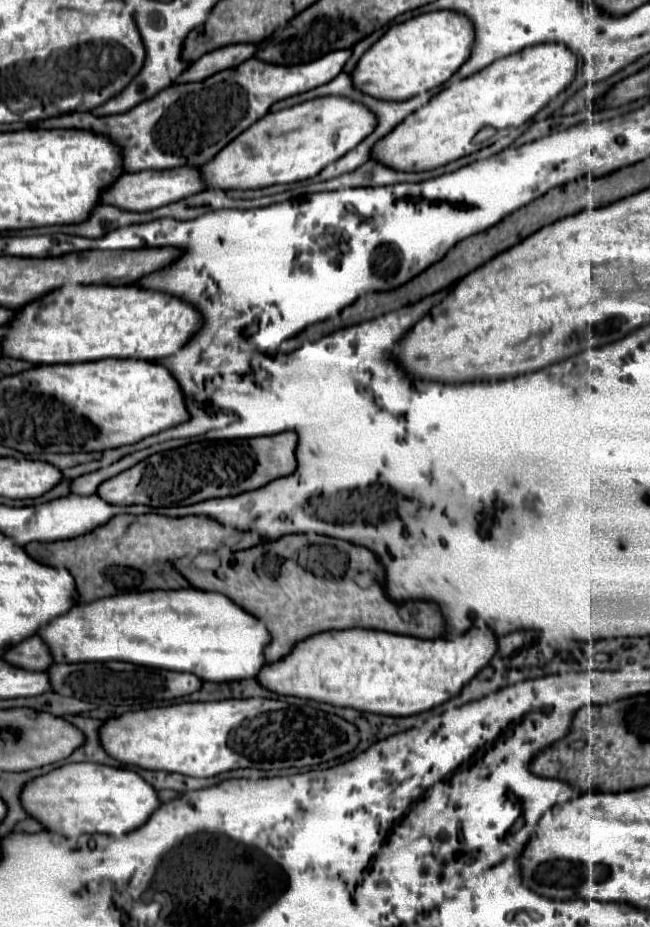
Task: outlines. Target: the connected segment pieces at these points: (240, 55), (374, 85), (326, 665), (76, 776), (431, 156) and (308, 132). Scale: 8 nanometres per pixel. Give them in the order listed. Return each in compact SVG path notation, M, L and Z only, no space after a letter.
M234 44L234 46L224 46L218 50L212 50L204 56L200 56L196 62L192 62L188 66L186 72L182 72L182 76L178 76L178 82L198 82L198 80L206 80L208 76L226 70L226 68L234 68L240 62L252 58L256 52L254 44Z
M438 10L414 16L394 24L378 42L374 42L352 70L352 84L362 94L378 100L408 100L420 92L442 86L472 54L472 22L450 10Z
M350 628L330 630L314 634L302 644L296 644L280 662L266 662L266 668L258 674L258 684L270 692L316 700L340 708L354 708L358 712L372 712L384 716L412 716L430 710L452 696L456 696L464 684L468 684L496 652L496 636L482 628L470 628L466 634L452 640L418 640L412 636L400 636L378 630Z
M92 762L64 764L26 782L20 792L20 802L28 816L38 820L46 832L70 838L94 832L122 836L140 828L160 804L156 790L136 772Z
M538 44L526 48L526 52L504 56L490 64L490 68L440 90L390 134L380 138L370 156L396 172L422 172L444 166L482 148L482 144L472 142L480 126L490 124L496 130L510 130L526 124L574 78L576 56L560 44Z
M314 98L304 104L280 110L280 112L268 112L258 124L252 124L246 132L236 136L214 160L206 162L206 176L210 176L210 188L206 190L256 190L266 188L272 184L290 184L296 180L312 178L316 176L326 164L338 160L348 150L352 150L360 140L364 140L376 126L376 116L362 104L356 104L348 98Z

